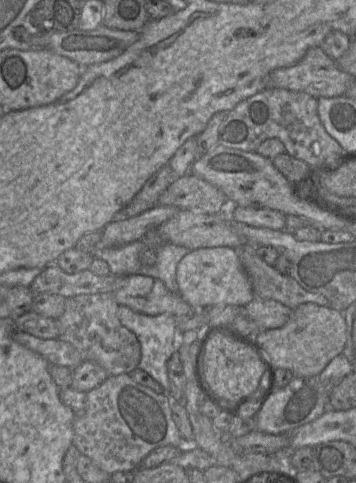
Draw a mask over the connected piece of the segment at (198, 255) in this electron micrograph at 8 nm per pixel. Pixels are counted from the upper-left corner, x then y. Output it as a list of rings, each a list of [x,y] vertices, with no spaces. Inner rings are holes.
[[[208,247],[189,251],[177,265],[176,281],[178,294],[194,309],[221,304],[244,308],[255,298],[237,251],[231,247]]]

